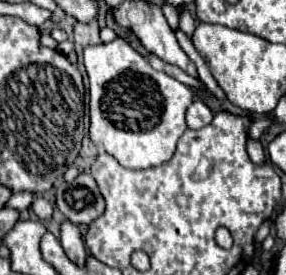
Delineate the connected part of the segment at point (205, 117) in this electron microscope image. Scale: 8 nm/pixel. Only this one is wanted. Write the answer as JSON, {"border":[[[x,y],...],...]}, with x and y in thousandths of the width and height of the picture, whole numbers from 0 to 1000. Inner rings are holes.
{"border":[[[678,367],[650,404],[650,447],[664,469],[699,469],[741,440],[748,411],[713,367]]]}

